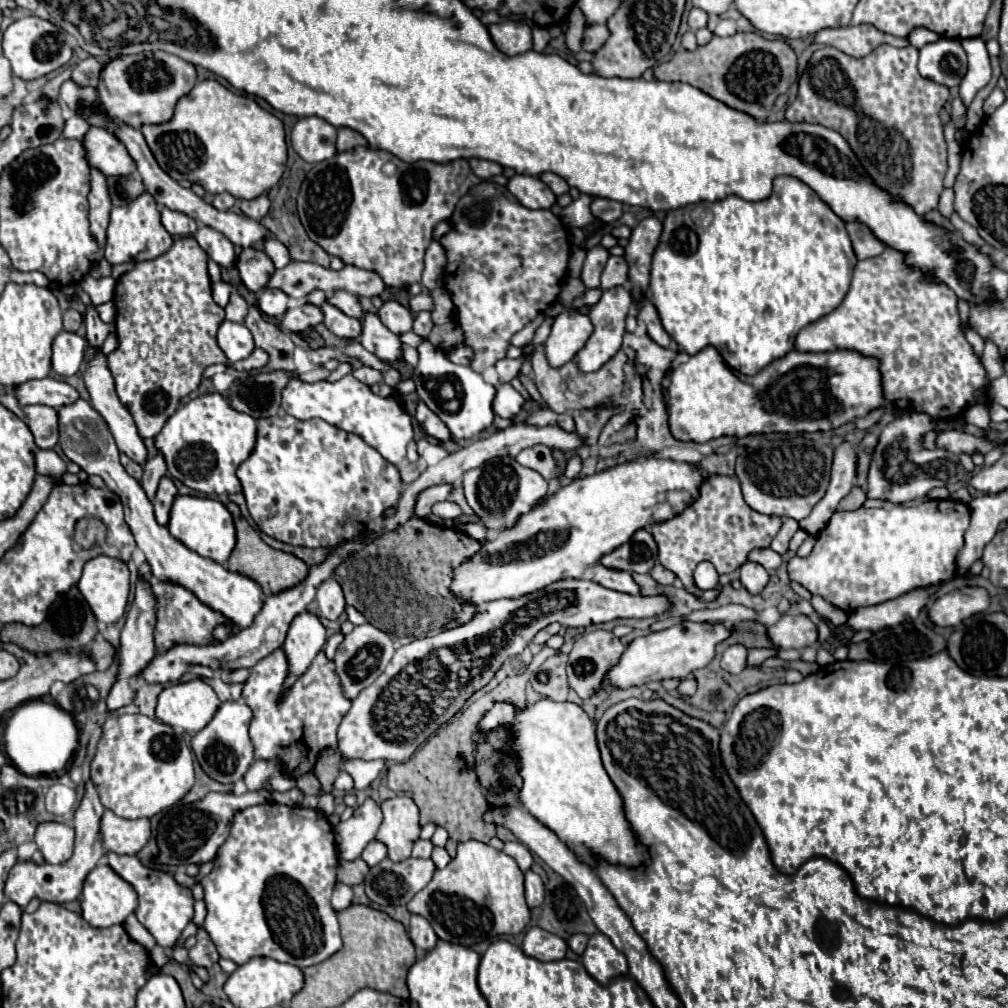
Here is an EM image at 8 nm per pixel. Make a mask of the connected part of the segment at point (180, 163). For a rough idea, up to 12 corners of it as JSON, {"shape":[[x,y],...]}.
{"shape":[[218,80],[142,126],[164,172],[238,200],[286,168],[282,120]]}

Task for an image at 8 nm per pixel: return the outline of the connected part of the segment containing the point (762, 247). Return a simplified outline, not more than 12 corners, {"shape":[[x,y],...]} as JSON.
{"shape":[[778,176],[664,218],[650,302],[756,374],[846,296],[856,256]]}

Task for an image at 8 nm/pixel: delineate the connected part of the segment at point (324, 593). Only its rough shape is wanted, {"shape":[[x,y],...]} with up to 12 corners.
{"shape":[[324,580],[316,592],[318,616],[336,620],[346,608],[340,584]]}

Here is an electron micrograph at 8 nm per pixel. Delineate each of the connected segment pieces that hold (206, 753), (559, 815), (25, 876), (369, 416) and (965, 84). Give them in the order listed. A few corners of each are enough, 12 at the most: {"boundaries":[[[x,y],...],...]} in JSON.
{"boundaries":[[[222,702],[192,736],[202,770],[234,784],[254,762],[252,710]],[[546,698],[498,702],[520,800],[588,866],[648,862],[594,722]],[[92,782],[74,816],[76,846],[64,864],[16,862],[6,896],[56,904],[80,896],[102,860],[104,806]],[[346,374],[290,380],[282,408],[360,436],[394,466],[414,436],[398,396]],[[968,38],[968,72],[960,82],[964,106],[990,80],[990,58],[982,38]]]}

